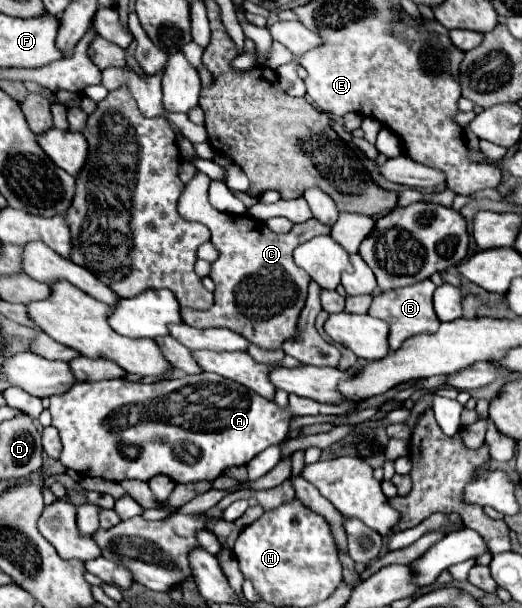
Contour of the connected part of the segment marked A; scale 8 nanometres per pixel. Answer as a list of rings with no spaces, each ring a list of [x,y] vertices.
[[[203,372],[197,376],[181,376],[173,380],[159,380],[153,384],[125,380],[73,382],[67,392],[55,394],[49,400],[49,412],[53,418],[51,424],[59,430],[63,442],[63,452],[59,458],[61,464],[65,468],[77,470],[83,476],[99,476],[111,482],[121,482],[125,478],[151,480],[157,474],[165,474],[176,483],[203,480],[213,482],[227,468],[243,466],[267,446],[279,444],[287,436],[291,416],[349,412],[349,408],[319,404],[296,394],[289,395],[289,406],[281,410],[275,402],[269,402],[263,396],[247,390],[245,386],[211,372]]]

